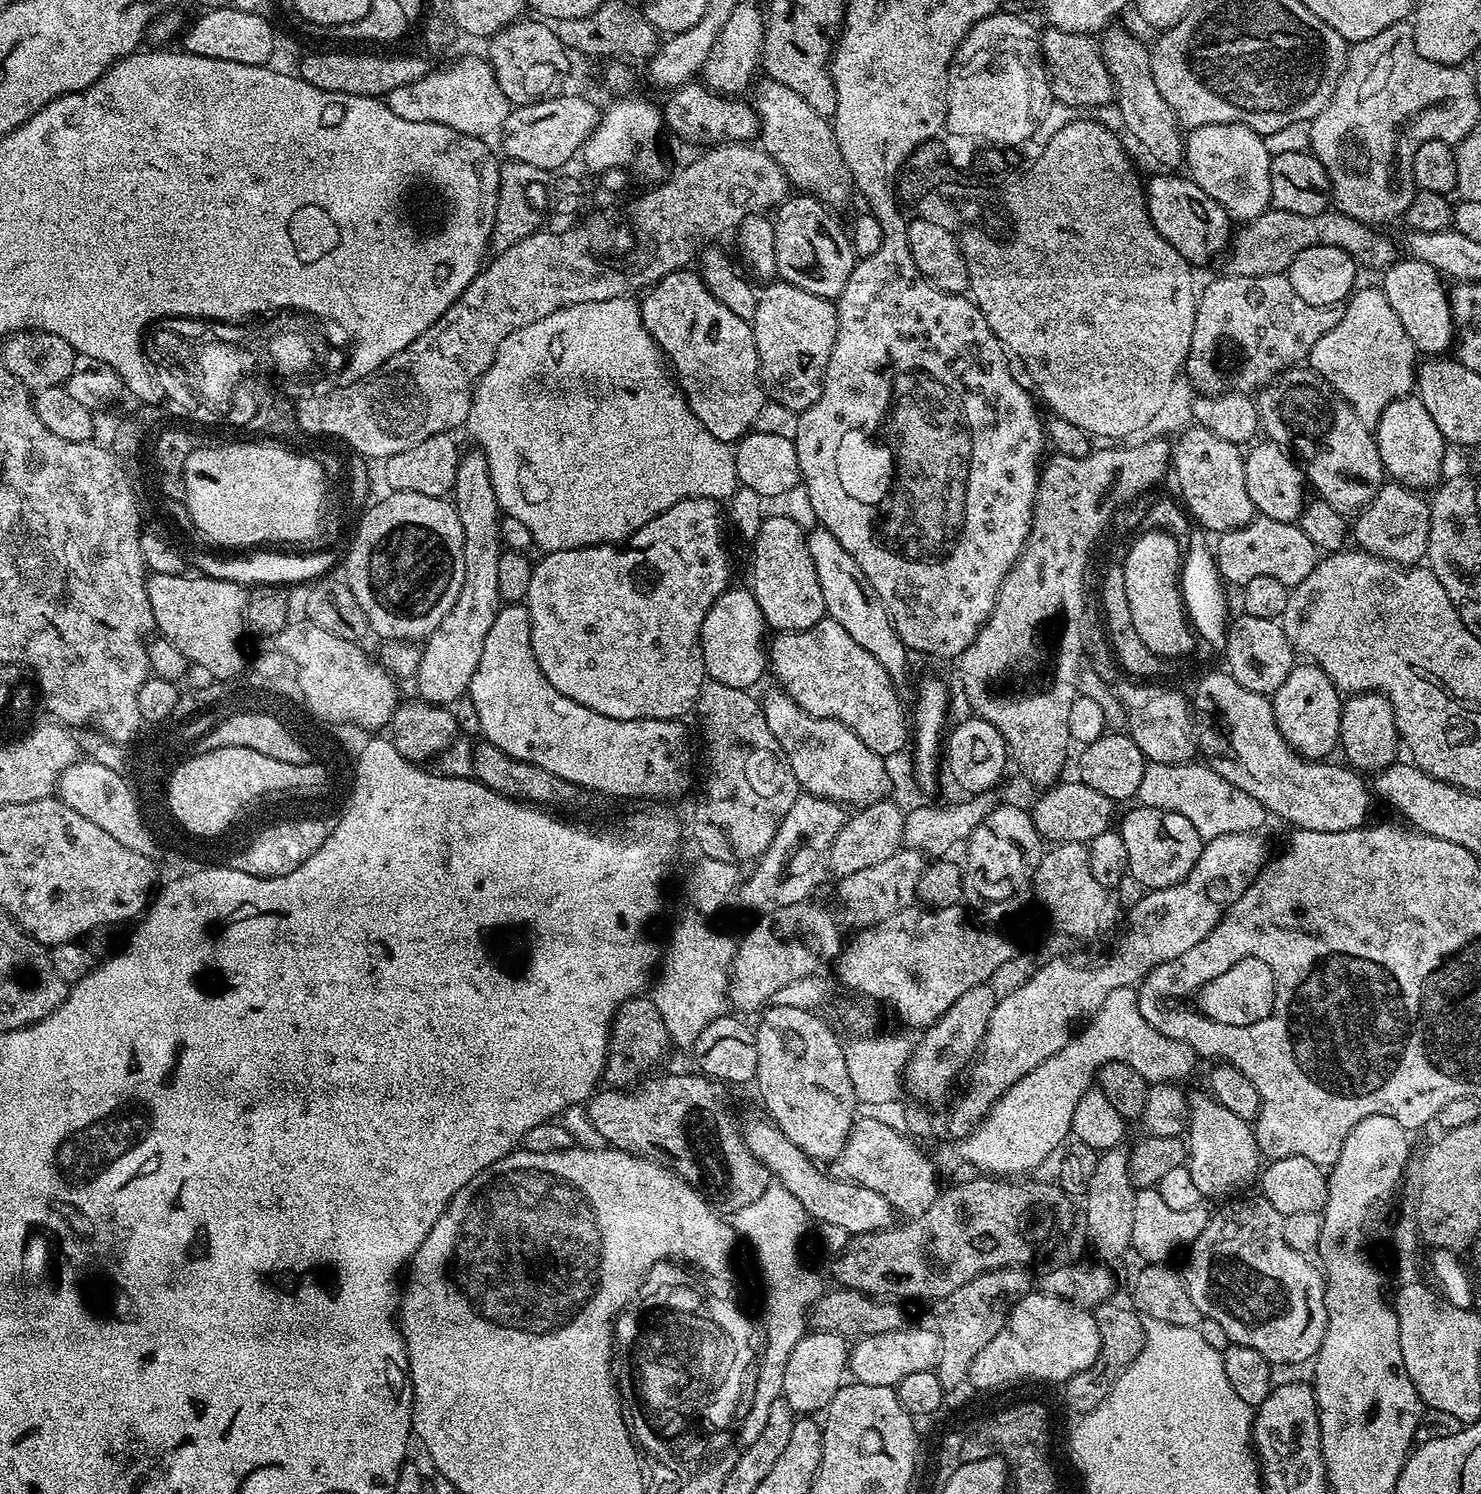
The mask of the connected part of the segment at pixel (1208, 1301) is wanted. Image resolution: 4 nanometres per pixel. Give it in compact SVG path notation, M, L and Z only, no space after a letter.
M1256 1194L1253 1200L1233 1199L1233 1204L1225 1206L1221 1212L1213 1211L1208 1217L1208 1225L1206 1230L1202 1230L1202 1234L1198 1234L1198 1238L1187 1249L1188 1265L1182 1268L1182 1275L1186 1286L1190 1290L1190 1298L1194 1298L1194 1306L1198 1306L1201 1317L1219 1322L1222 1330L1226 1330L1229 1341L1242 1346L1250 1346L1254 1350L1258 1350L1258 1354L1262 1354L1268 1359L1268 1363L1273 1366L1279 1364L1300 1364L1303 1360L1311 1361L1316 1353L1320 1351L1324 1335L1328 1329L1328 1318L1330 1315L1329 1305L1326 1303L1326 1280L1322 1275L1321 1269L1311 1264L1309 1257L1305 1253L1298 1250L1290 1250L1290 1246L1286 1246L1286 1242L1282 1238L1282 1222L1283 1216L1278 1210L1274 1210L1274 1206L1270 1206L1270 1202L1265 1200L1263 1195Z

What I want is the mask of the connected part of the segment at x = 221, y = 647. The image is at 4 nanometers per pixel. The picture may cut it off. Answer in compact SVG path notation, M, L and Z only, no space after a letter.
M152 574L148 576L148 597L150 598L150 610L154 614L154 622L156 623L155 631L159 633L163 639L170 641L174 646L178 646L178 650L182 650L182 654L193 665L196 664L200 668L205 668L212 676L217 676L217 681L232 682L236 675L244 668L244 652L240 649L240 635L246 632L246 613L248 611L248 602L250 592L243 584L236 584L234 581L216 580L214 577L205 576L203 574L195 574L196 576L188 576L189 574Z

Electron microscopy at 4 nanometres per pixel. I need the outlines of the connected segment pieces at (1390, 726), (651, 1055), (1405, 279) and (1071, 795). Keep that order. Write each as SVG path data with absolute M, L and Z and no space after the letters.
M1358 692L1343 701L1340 710L1339 747L1342 752L1344 748L1343 759L1353 769L1364 774L1375 774L1397 763L1396 751L1401 751L1402 748L1400 731L1396 728L1392 703L1381 692Z
M633 998L626 1001L617 1008L608 1036L608 1058L602 1077L603 1083L620 1086L623 1085L623 1080L643 1081L649 1075L647 1072L667 1054L668 1048L670 1049L670 1037L662 1014L658 1014L652 999Z
M1400 258L1395 264L1383 269L1382 276L1386 298L1390 306L1394 306L1394 314L1398 314L1406 334L1410 334L1410 342L1416 347L1417 353L1428 358L1447 353L1444 351L1454 344L1452 302L1449 289L1444 289L1445 281L1436 268L1421 260Z
M1083 782L1064 783L1057 783L1047 789L1041 795L1044 797L1033 808L1030 808L1032 821L1041 837L1048 842L1087 844L1088 841L1098 838L1098 834L1109 832L1118 816L1117 805L1114 801L1106 798L1106 794L1098 794L1098 790L1094 790L1089 784Z

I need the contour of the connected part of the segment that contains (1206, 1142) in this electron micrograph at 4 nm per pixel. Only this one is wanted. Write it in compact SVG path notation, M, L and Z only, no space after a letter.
M1190 1092L1188 1096L1189 1127L1186 1144L1186 1166L1197 1184L1201 1197L1222 1198L1248 1186L1260 1172L1262 1153L1257 1146L1255 1129L1228 1110L1209 1093Z

